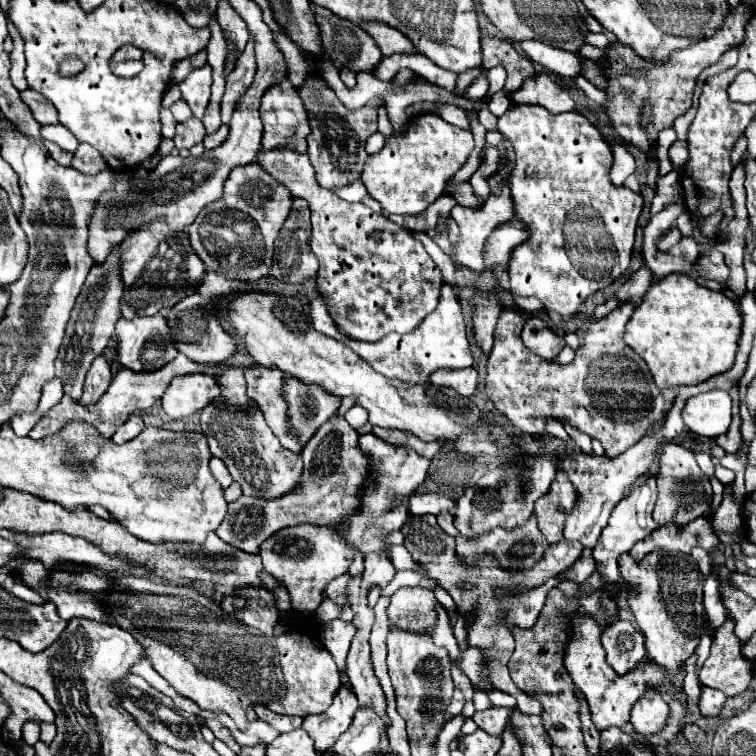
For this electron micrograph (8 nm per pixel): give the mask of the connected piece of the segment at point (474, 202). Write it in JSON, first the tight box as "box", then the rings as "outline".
{"box":[445,182,483,208],"outline":[[[461,182],[461,184],[457,184],[457,186],[447,184],[445,194],[453,196],[453,198],[457,200],[457,204],[461,204],[461,206],[465,206],[465,208],[479,208],[479,206],[483,204],[483,198],[475,196],[475,192],[473,192],[473,188],[471,188],[469,182]]]}

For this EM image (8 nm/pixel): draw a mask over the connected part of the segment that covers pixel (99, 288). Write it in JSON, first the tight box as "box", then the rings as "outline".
{"box":[55,248,123,402],"outline":[[[115,248],[109,256],[109,260],[99,268],[93,266],[81,294],[77,296],[77,302],[71,310],[71,318],[65,328],[65,338],[59,348],[55,368],[57,368],[57,378],[63,382],[63,392],[69,394],[75,402],[81,398],[83,390],[83,380],[85,374],[91,366],[91,362],[103,354],[105,346],[113,338],[113,330],[117,320],[121,318],[121,296],[123,296],[123,282],[121,276],[117,274],[119,266],[119,248]]]}

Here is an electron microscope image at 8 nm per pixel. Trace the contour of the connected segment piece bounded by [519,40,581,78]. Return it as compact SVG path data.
M523 40L523 42L519 42L519 46L531 62L541 64L549 72L555 72L555 74L567 76L567 78L573 78L573 76L581 74L579 72L581 70L581 64L579 64L581 56L579 54L559 50L555 46L539 42L539 40Z

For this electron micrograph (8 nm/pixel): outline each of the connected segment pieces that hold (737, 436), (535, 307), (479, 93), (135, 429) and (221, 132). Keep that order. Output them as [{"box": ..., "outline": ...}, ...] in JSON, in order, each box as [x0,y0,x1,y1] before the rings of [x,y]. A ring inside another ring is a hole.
[{"box":[715,384,741,454],"outline":[[[737,384],[729,390],[731,394],[731,400],[733,400],[733,422],[731,422],[731,428],[727,430],[727,434],[715,438],[715,444],[720,446],[727,453],[735,454],[741,447],[741,416],[739,416],[739,390],[737,390]]]},{"box":[515,298,543,314],"outline":[[[517,298],[515,304],[517,304],[523,312],[529,312],[529,314],[543,310],[543,304],[541,304],[537,298]]]},{"box":[465,76,489,100],"outline":[[[481,76],[477,82],[473,82],[473,86],[471,86],[471,88],[467,88],[465,98],[471,98],[471,100],[483,98],[483,96],[485,96],[485,92],[487,92],[487,88],[489,88],[489,82],[487,82],[487,78],[485,78],[485,76]]]},{"box":[111,416,145,445],"outline":[[[129,416],[129,420],[115,432],[111,440],[118,445],[122,445],[139,435],[143,428],[145,428],[145,424],[143,424],[141,416]]]},{"box":[203,124,229,150],"outline":[[[223,124],[215,134],[207,134],[207,136],[205,136],[205,140],[203,140],[205,148],[209,150],[209,148],[217,148],[217,146],[221,146],[223,140],[227,138],[227,134],[229,134],[229,126]]]}]

